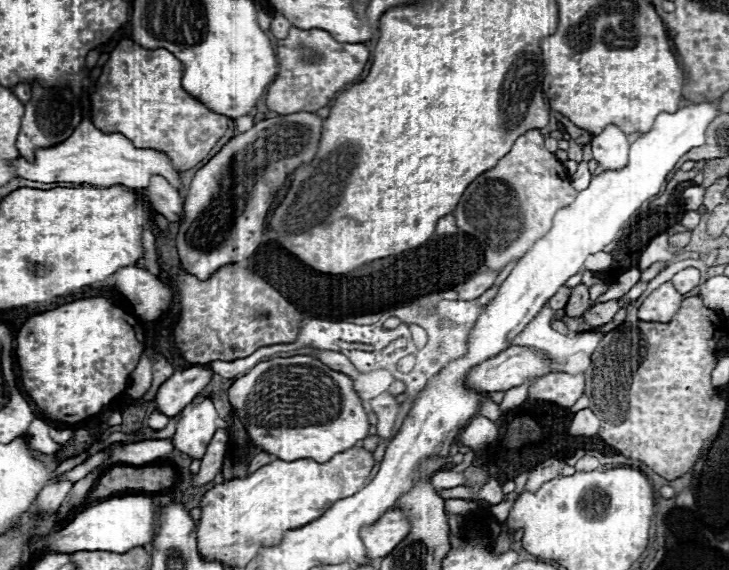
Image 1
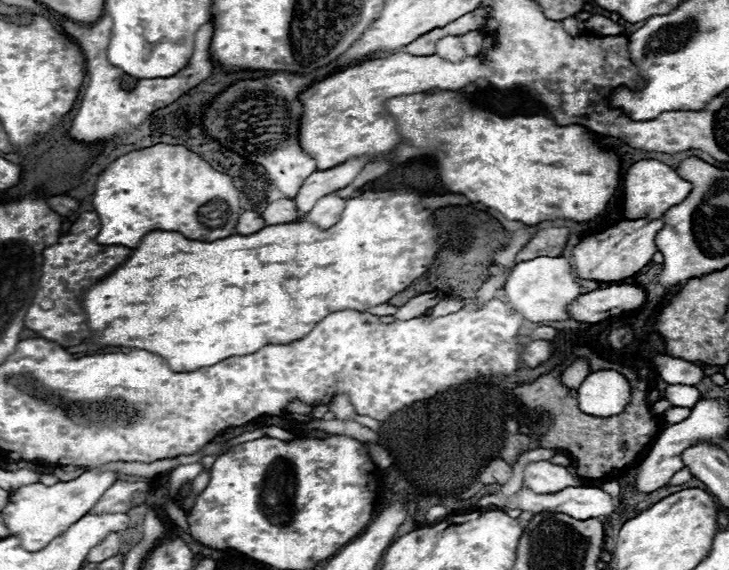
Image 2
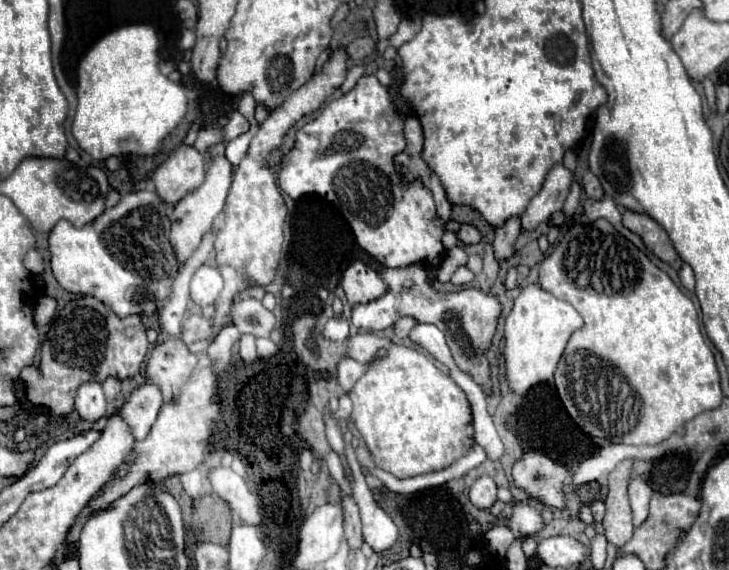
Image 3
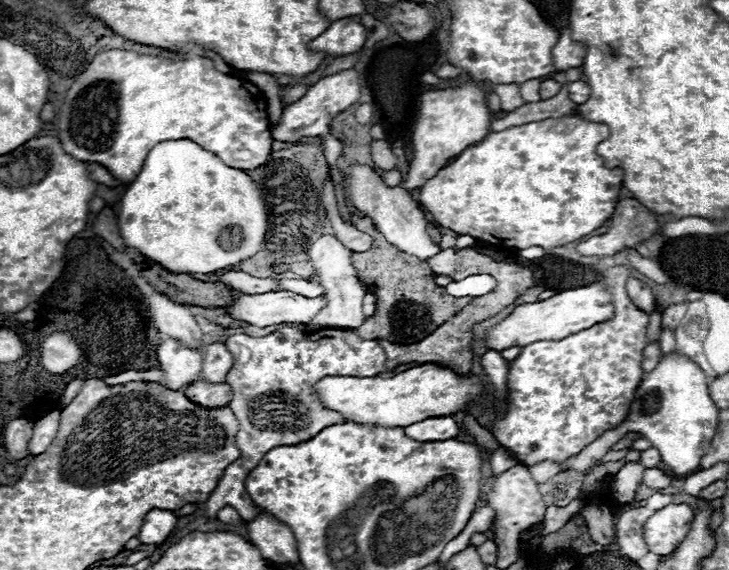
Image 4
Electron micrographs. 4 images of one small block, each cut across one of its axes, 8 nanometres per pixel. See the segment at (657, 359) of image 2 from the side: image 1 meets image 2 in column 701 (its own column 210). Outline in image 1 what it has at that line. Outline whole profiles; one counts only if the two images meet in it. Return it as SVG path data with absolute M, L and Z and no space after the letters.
M192 366L180 372L174 372L156 394L156 408L164 412L168 418L176 416L186 404L192 402L196 394L200 394L206 384L212 380L214 372L204 366Z

